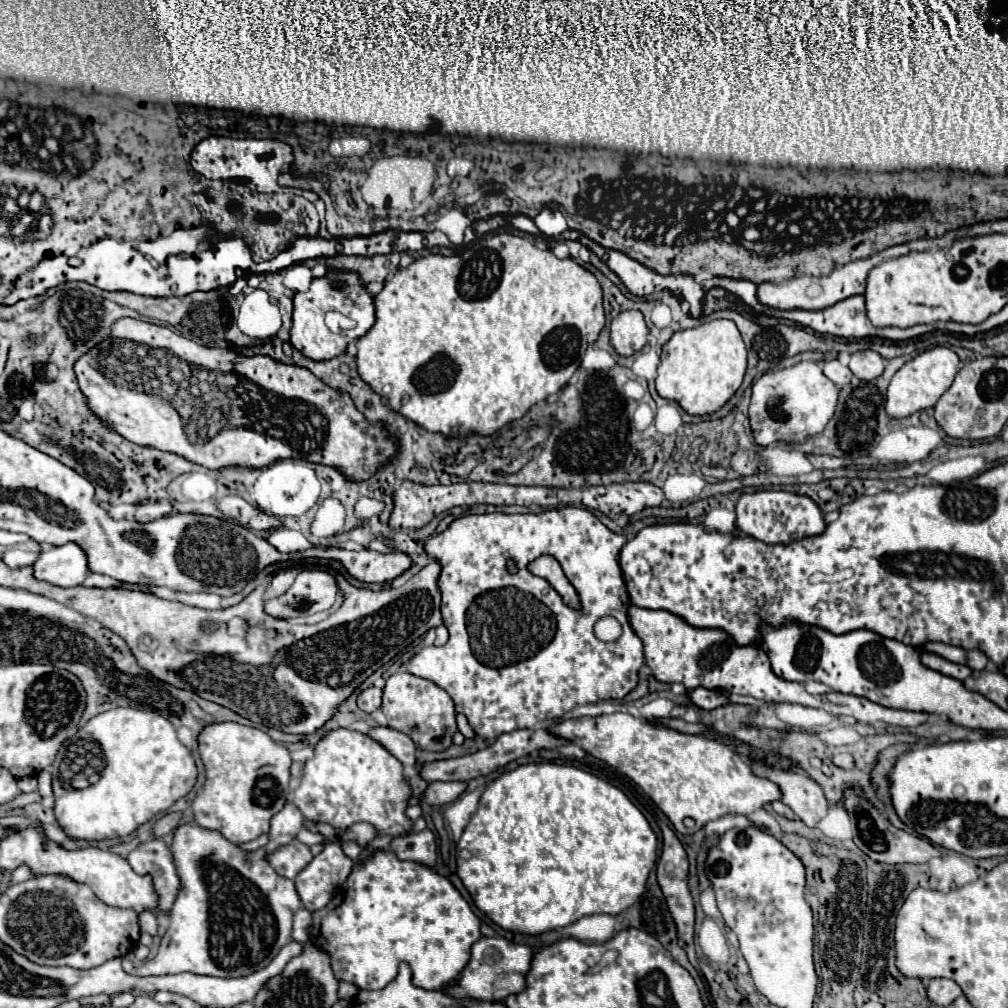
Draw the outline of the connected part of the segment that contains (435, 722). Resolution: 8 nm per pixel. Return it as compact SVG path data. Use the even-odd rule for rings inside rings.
M395 672L383 688L383 706L381 706L387 726L407 734L417 748L425 752L445 752L453 744L457 732L455 706L451 696L437 684L413 676L409 672Z

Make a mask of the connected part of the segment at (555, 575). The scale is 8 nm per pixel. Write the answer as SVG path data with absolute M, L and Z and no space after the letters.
M543 554L543 556L539 556L537 560L533 560L527 568L529 568L531 574L549 580L551 586L553 586L555 590L559 590L559 594L561 594L567 602L573 602L573 600L575 600L575 608L579 606L579 598L577 598L573 586L569 584L569 580L565 578L565 574L563 574L563 570L561 570L561 564L559 564L553 556Z

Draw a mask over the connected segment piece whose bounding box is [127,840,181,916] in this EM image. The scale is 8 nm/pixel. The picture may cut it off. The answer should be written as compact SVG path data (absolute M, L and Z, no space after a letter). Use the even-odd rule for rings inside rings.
M147 840L127 856L127 862L137 874L153 878L153 888L159 896L157 908L161 914L171 916L171 908L181 888L171 848L163 840Z

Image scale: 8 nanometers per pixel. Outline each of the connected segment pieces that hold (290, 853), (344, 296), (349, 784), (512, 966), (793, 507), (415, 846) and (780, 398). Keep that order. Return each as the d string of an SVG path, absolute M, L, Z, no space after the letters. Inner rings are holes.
M297 838L291 844L279 846L277 850L267 854L267 862L275 868L275 872L289 880L293 880L311 862L311 858L313 858L313 854L311 854L309 846L305 846Z
M329 270L327 276L317 278L311 282L311 288L307 292L297 292L293 298L293 326L291 326L291 344L307 358L311 360L331 360L339 356L339 348L347 350L347 344L351 340L359 340L365 336L371 326L375 324L375 308L373 298L367 294L365 286L359 282L359 276L353 272L341 272L341 270ZM329 310L337 310L351 320L357 322L357 328L343 330L343 332L329 332L323 318Z
M335 728L317 742L315 756L305 762L301 786L295 790L291 802L301 810L305 820L327 822L335 828L369 822L381 836L399 836L413 826L405 816L411 790L401 768L401 762L367 734Z
M483 936L479 942L473 944L471 960L465 966L463 974L451 988L445 990L445 994L451 998L471 998L471 1000L483 1000L483 1002L493 1002L509 994L517 994L525 988L525 974L529 972L531 956L533 956L533 950L529 946L513 944L501 936L493 936L493 938Z
M761 490L743 494L737 500L737 528L739 532L767 544L791 544L807 536L819 536L825 532L825 512L809 496L783 492L783 490Z
M423 830L419 834L399 836L391 842L391 850L401 860L415 860L427 866L435 864L435 836L431 830Z
M799 362L791 368L763 374L753 382L753 396L749 404L749 420L755 442L763 448L775 446L777 442L805 444L813 434L825 430L835 412L837 396L839 390L815 362Z

